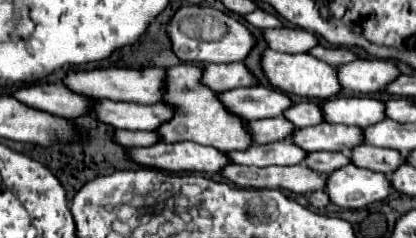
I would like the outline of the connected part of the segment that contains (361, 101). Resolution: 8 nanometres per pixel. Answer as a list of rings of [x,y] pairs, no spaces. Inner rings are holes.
[[[330,98],[320,102],[324,122],[366,128],[384,120],[384,104],[374,98]]]

